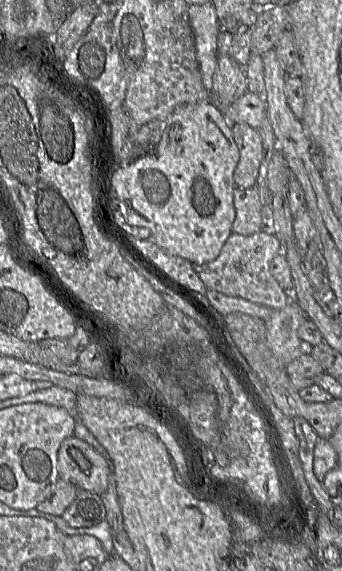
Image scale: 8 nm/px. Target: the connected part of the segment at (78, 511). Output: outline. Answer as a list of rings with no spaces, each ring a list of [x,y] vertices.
[[[78,490],[75,499],[61,517],[73,528],[91,527],[106,519],[106,509],[99,494]]]

